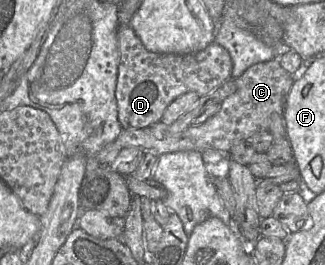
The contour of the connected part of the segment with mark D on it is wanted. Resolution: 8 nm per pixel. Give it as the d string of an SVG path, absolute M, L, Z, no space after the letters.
M119 24L117 29L117 45L120 54L118 76L116 83L116 100L118 106L118 120L125 129L141 129L154 125L162 119L168 105L179 96L187 92L196 92L200 97L223 85L231 77L232 60L229 52L215 43L205 49L191 54L160 54L148 51L135 31L125 24Z

